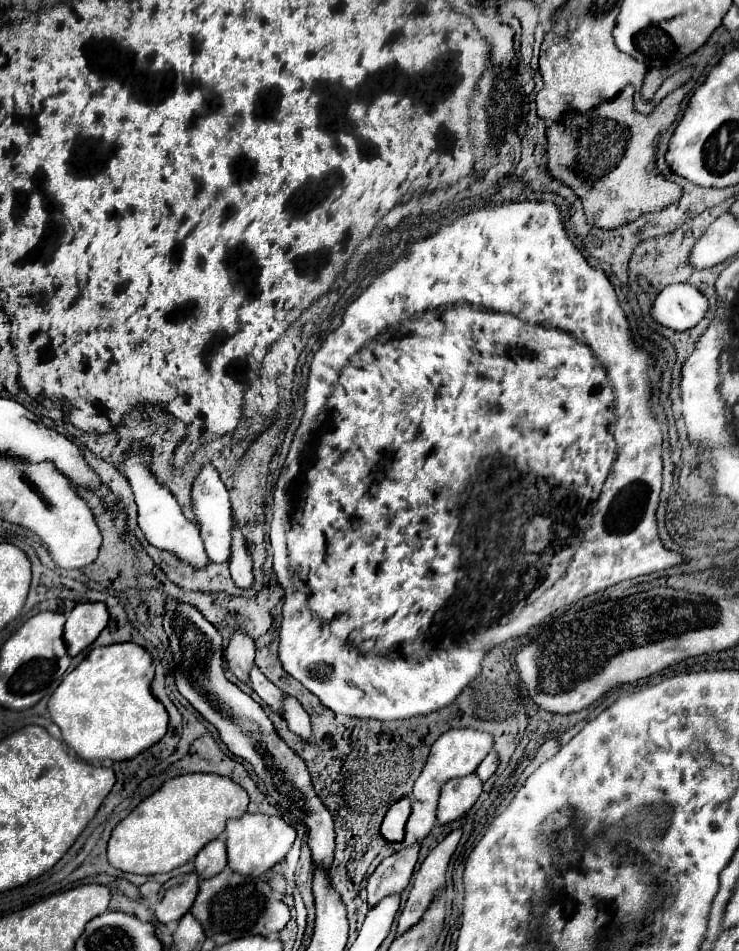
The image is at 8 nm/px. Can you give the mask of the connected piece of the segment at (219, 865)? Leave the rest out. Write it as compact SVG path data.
M215 838L209 842L195 858L195 870L199 878L211 878L219 874L227 866L227 852L225 852L225 840Z

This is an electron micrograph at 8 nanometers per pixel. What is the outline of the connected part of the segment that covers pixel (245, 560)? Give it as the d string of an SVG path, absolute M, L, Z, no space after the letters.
M239 528L233 530L233 556L229 560L229 566L231 566L233 582L239 588L251 588L253 586L253 580L255 580L253 578L253 560L249 556L245 538L243 538Z

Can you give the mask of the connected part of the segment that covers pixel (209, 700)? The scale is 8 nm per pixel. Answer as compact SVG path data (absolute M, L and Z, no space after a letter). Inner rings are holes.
M167 602L165 610L167 614L163 618L163 628L169 636L173 660L177 664L175 684L181 696L185 696L189 704L219 730L221 740L235 756L247 760L253 766L255 774L265 782L267 794L279 804L279 808L291 812L309 826L307 842L313 852L313 864L325 862L327 866L331 866L335 850L333 818L323 806L321 798L315 794L305 762L277 736L273 722L269 720L265 710L249 694L243 694L233 682L225 678L223 638L217 628L189 604Z

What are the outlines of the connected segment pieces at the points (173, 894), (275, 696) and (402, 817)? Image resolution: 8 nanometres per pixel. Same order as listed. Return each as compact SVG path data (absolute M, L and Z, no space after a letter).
M195 872L179 874L167 880L159 890L159 902L155 906L157 920L163 924L179 920L183 914L189 912L197 892L199 892L199 878Z
M255 666L251 670L251 688L259 694L259 698L279 716L283 716L283 700L285 700L285 692L279 690L273 682L269 682L261 670Z
M401 798L399 802L395 802L385 814L385 820L381 824L381 834L389 842L401 842L405 836L405 824L407 824L409 814L411 814L411 800L409 798Z

